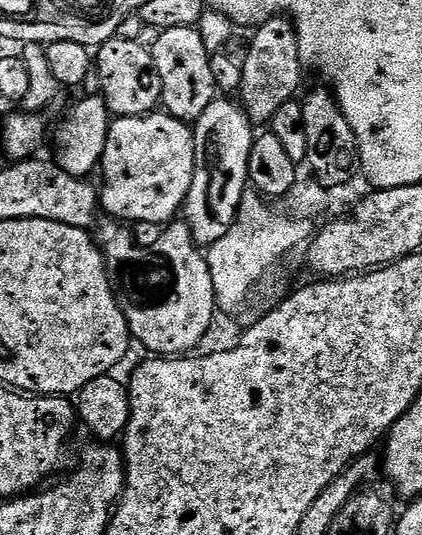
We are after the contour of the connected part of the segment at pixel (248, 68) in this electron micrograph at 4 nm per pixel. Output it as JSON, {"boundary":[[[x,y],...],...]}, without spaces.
{"boundary":[[[286,16],[274,17],[258,26],[251,37],[251,46],[247,49],[247,62],[243,65],[243,99],[241,105],[246,110],[252,122],[270,122],[273,115],[277,115],[277,107],[281,103],[292,100],[296,96],[299,84],[303,81],[305,66],[299,58],[299,37],[295,33],[295,26],[291,24]]]}

